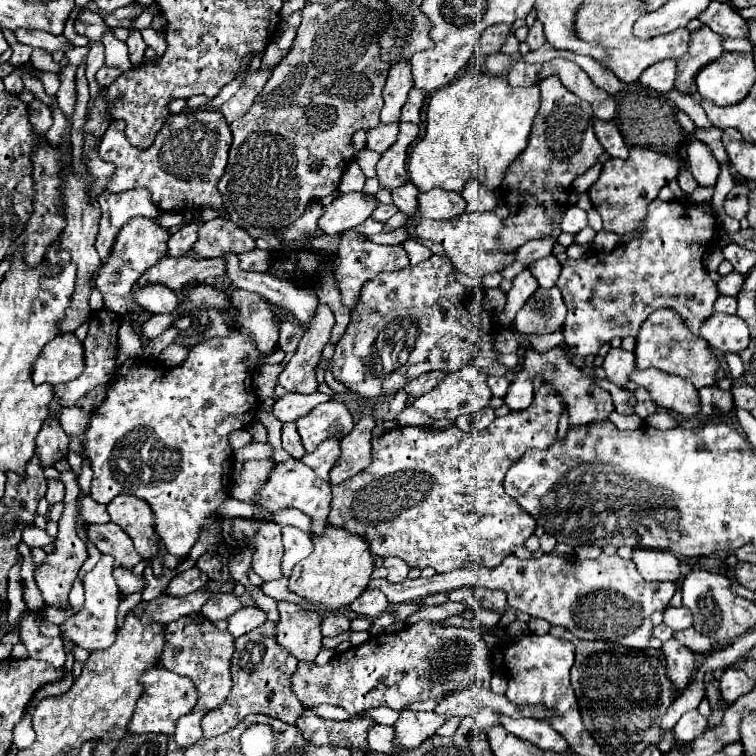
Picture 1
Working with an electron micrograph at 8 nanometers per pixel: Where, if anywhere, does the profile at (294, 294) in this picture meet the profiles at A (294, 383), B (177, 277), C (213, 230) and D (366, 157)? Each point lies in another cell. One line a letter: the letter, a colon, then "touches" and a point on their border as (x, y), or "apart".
A: touches (314, 316)
B: touches (224, 264)
C: touches (229, 251)
D: apart

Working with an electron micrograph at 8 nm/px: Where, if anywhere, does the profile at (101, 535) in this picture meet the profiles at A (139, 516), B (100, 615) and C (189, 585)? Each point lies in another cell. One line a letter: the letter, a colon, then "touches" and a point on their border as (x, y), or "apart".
A: touches (128, 537)
B: touches (111, 558)
C: apart

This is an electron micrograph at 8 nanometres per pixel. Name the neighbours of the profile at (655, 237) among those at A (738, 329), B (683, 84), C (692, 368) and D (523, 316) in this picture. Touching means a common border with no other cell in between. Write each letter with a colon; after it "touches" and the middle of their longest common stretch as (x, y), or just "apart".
A: touches (703, 321)
B: apart
C: touches (674, 311)
D: touches (565, 306)

